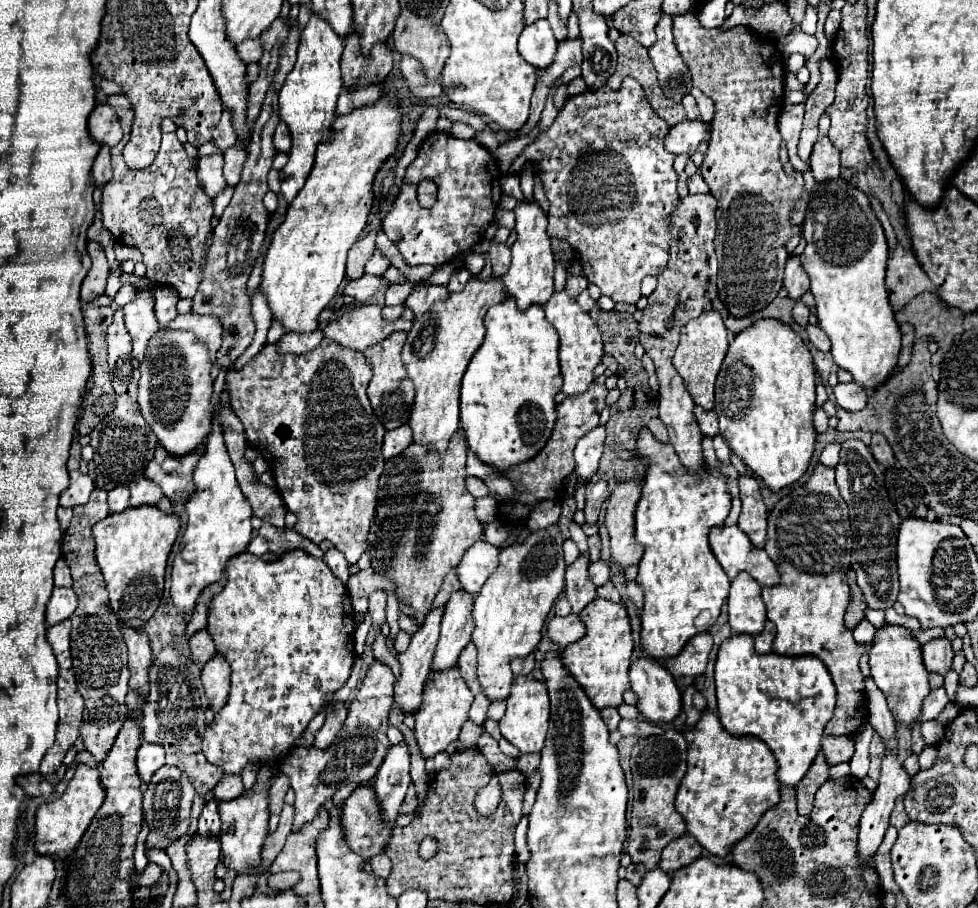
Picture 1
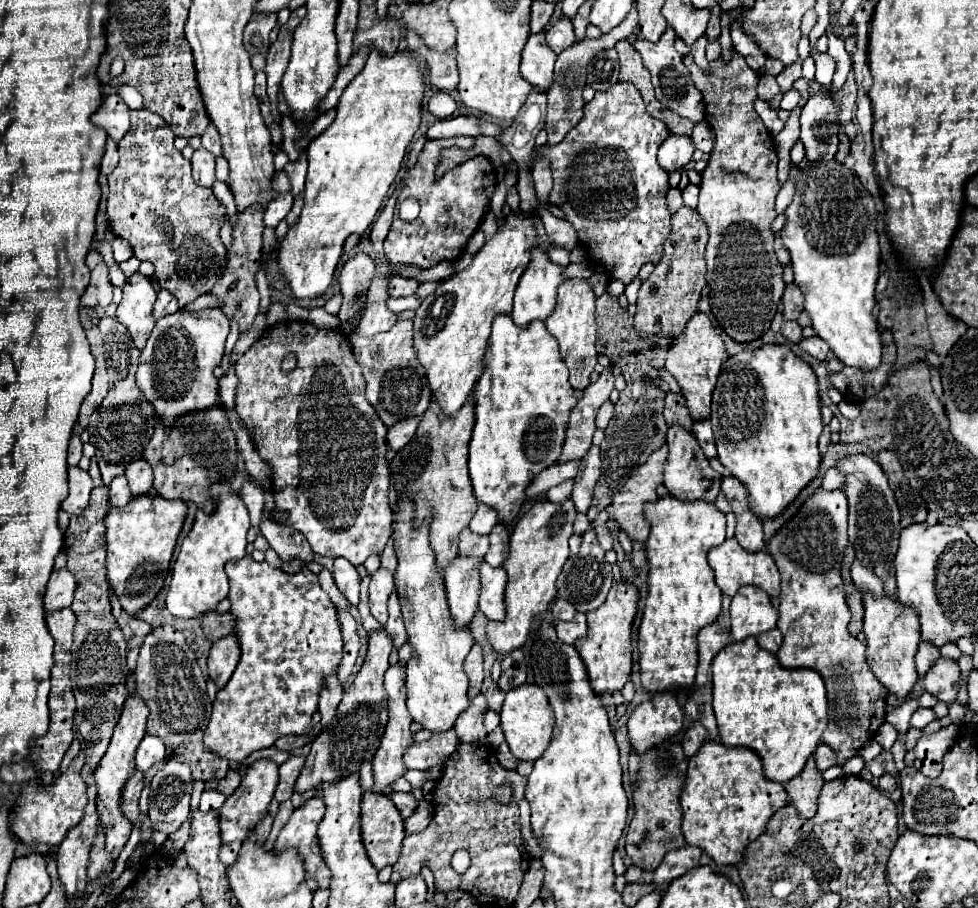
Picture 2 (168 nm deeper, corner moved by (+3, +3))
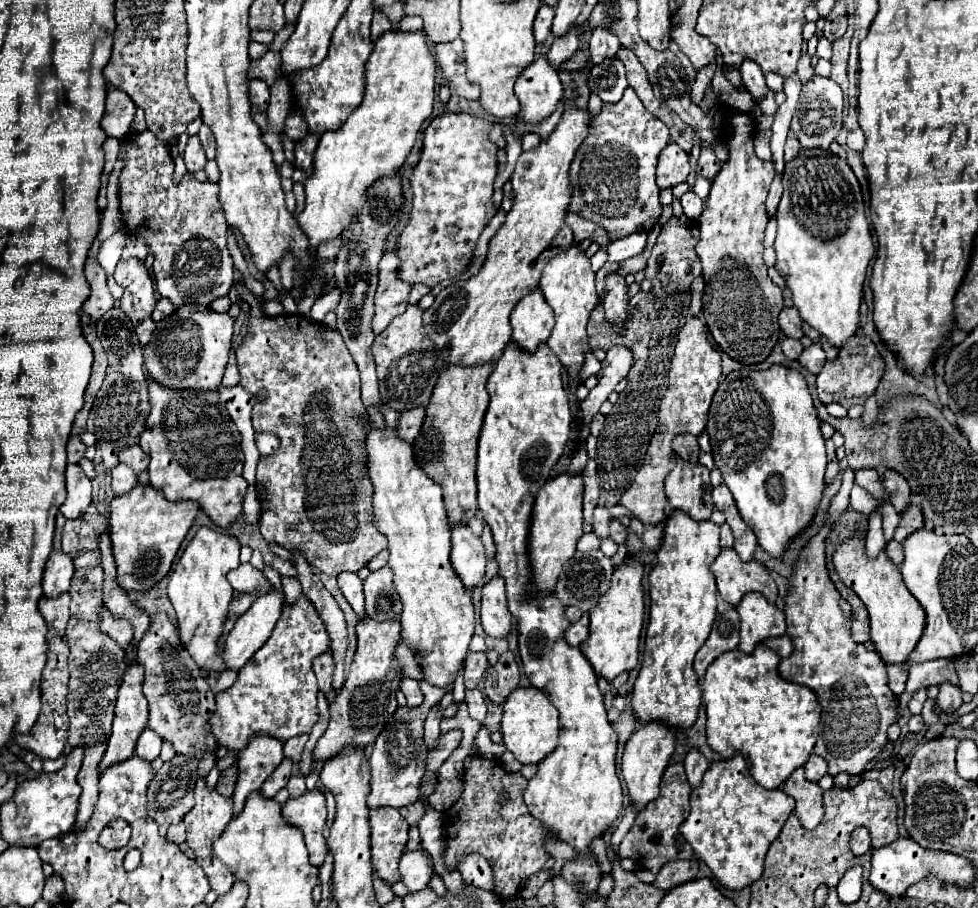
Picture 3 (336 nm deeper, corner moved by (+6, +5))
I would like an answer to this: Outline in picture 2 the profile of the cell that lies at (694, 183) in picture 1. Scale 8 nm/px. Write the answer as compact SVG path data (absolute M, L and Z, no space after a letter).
M689 183L689 185L683 189L683 201L685 201L685 205L689 205L689 207L697 207L697 199L699 199L699 185Z

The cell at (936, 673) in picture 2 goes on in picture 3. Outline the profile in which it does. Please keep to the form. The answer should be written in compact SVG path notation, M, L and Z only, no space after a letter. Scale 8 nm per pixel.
M942 683L936 703L946 715L954 715L956 709L962 705L962 691L950 683Z

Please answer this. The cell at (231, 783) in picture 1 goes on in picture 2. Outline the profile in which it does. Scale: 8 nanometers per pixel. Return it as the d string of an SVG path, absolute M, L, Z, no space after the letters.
M229 769L227 775L217 783L217 791L223 793L225 797L229 797L229 795L239 787L239 783L241 783L239 771L237 771L237 769Z

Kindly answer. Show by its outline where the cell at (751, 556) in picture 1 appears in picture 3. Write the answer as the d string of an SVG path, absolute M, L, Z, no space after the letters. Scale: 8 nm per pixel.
M722 549L710 569L716 577L716 585L722 599L734 607L750 591L762 593L772 605L778 597L776 583L772 581L768 569L758 561L740 561L734 549Z

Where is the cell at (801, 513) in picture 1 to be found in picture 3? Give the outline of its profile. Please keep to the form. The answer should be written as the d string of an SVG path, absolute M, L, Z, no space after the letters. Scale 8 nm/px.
M846 468L842 471L842 485L840 493L834 497L832 507L830 507L830 515L828 515L828 523L826 527L812 539L812 543L802 551L796 569L794 569L794 577L790 579L792 589L786 595L786 621L788 621L788 637L794 643L794 653L788 659L782 659L778 671L780 677L790 681L790 683L798 683L804 685L808 689L812 689L820 701L822 707L822 733L818 735L814 753L820 755L826 763L828 763L828 775L836 777L838 773L848 773L848 775L860 775L866 771L866 765L876 759L882 749L888 743L886 737L886 729L898 721L898 697L888 689L886 685L886 665L880 659L878 653L868 651L864 645L858 645L852 641L850 635L850 621L852 621L852 607L848 601L842 599L842 595L836 591L834 583L828 577L828 569L826 569L826 537L834 525L834 521L838 519L838 515L842 515L848 507L848 497L850 497L850 489L854 485L854 471Z

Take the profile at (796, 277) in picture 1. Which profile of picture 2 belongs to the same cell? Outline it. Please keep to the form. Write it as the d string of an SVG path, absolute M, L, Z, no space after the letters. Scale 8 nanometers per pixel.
M789 283L783 293L783 315L785 319L797 319L803 311L803 293L797 289L797 283Z

